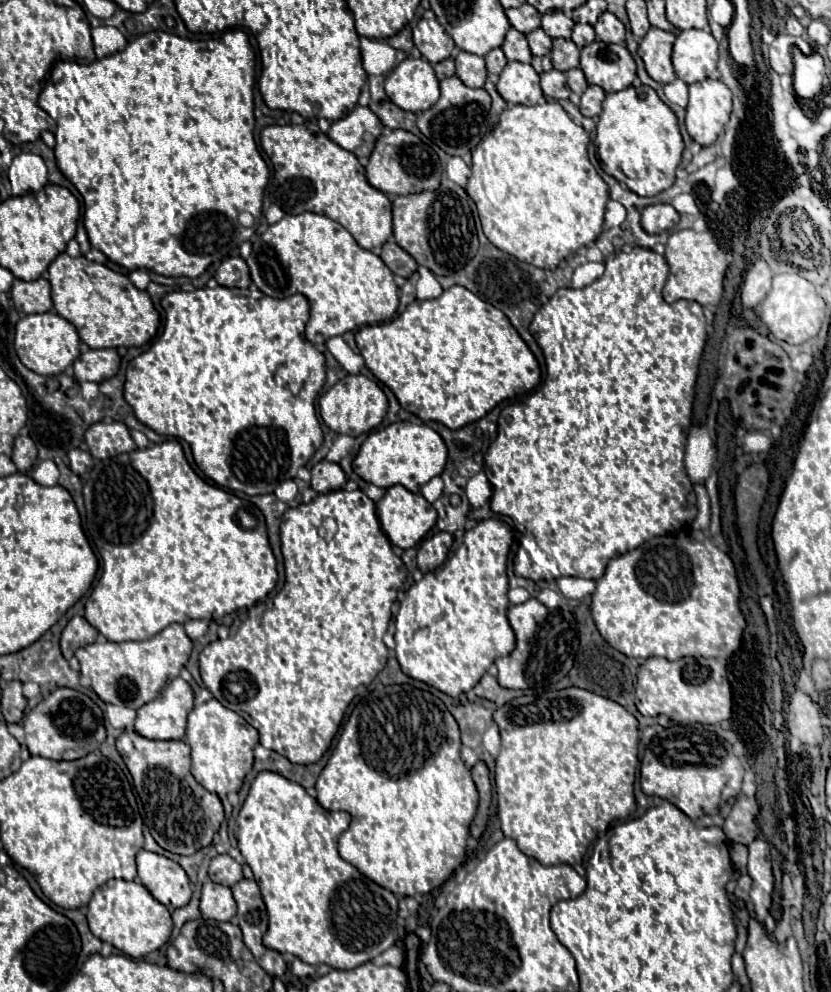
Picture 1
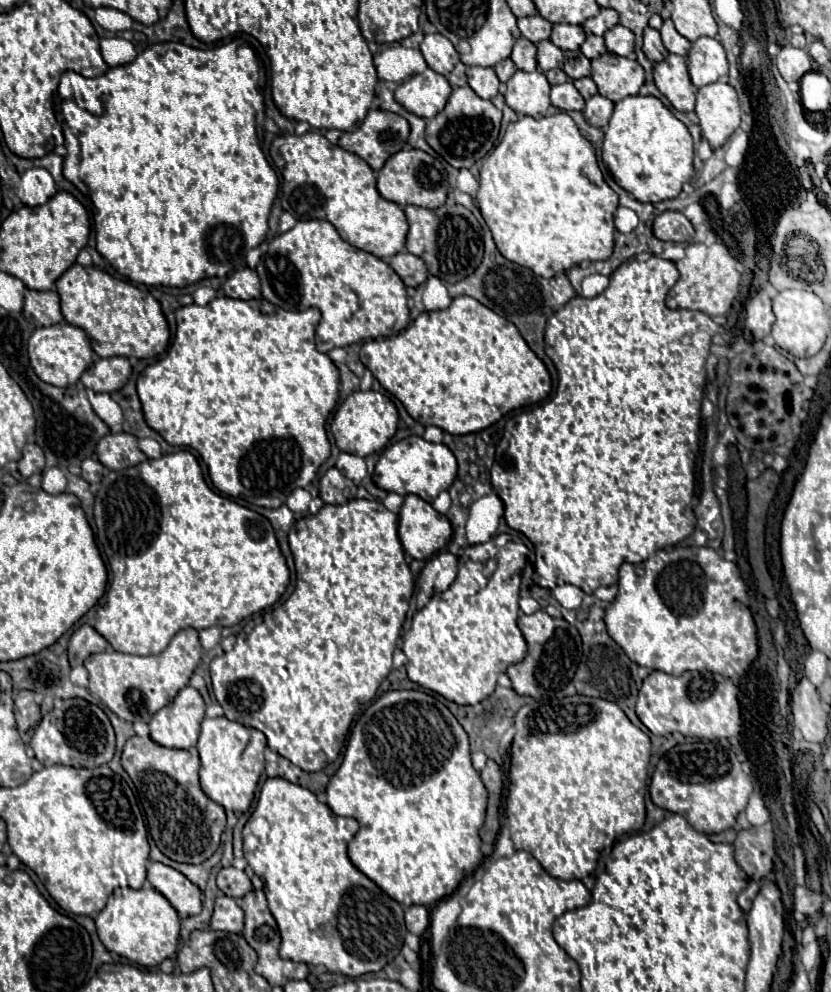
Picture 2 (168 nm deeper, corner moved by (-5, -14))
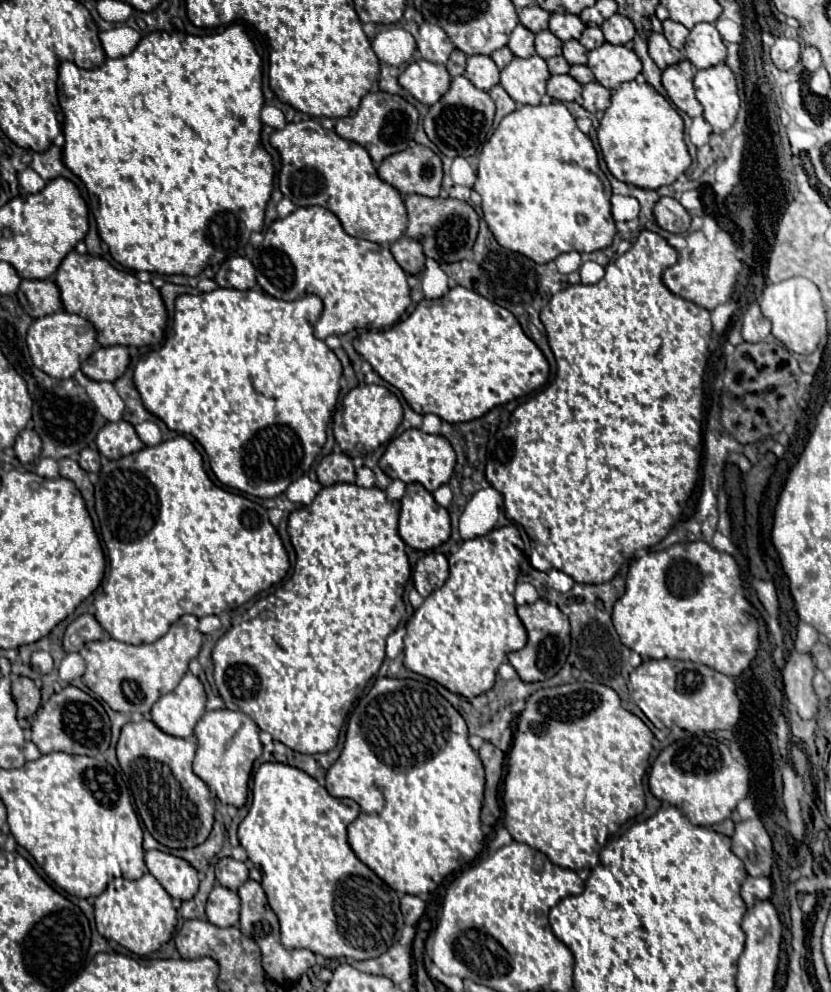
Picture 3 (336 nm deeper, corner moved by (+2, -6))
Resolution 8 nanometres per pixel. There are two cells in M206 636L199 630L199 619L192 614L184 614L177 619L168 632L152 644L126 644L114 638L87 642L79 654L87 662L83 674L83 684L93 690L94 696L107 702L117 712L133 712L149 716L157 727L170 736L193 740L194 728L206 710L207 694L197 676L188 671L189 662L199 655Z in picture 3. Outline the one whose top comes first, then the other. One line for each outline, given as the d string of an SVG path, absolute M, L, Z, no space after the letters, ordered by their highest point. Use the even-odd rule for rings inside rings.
M184 614L168 632L152 644L126 644L114 638L87 642L79 654L87 662L83 684L93 690L94 696L107 702L117 712L133 712L147 716L161 695L177 687L188 671L189 662L199 655L206 636L199 630L199 619Z
M187 671L175 690L157 699L148 716L170 736L193 740L194 728L203 717L207 699L201 680Z

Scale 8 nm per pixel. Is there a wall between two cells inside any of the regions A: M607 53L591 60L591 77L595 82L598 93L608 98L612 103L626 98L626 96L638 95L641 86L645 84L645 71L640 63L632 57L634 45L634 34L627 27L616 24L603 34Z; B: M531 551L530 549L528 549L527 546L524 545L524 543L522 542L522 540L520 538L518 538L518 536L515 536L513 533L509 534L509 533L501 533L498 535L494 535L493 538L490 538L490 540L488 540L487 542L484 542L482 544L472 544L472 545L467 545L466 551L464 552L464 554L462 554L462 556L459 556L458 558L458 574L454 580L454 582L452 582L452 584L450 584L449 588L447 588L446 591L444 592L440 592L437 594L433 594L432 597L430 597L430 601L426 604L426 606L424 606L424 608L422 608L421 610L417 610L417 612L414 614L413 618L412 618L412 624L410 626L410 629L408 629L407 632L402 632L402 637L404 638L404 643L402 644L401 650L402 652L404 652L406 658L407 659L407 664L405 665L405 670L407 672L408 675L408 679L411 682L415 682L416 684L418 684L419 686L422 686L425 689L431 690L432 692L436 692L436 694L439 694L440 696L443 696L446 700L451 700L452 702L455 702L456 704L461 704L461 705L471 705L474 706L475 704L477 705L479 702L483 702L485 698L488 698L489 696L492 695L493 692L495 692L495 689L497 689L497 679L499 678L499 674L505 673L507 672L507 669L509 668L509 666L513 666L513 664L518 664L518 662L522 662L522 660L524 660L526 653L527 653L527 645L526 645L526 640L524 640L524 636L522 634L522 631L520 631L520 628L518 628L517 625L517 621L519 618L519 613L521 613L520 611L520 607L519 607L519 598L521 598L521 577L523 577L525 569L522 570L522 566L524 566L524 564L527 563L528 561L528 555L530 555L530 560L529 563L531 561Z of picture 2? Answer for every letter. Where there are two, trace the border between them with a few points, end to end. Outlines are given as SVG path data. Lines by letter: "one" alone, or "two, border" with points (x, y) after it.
A: two, border (607, 51), (609, 50), (617, 55), (631, 56)
B: one

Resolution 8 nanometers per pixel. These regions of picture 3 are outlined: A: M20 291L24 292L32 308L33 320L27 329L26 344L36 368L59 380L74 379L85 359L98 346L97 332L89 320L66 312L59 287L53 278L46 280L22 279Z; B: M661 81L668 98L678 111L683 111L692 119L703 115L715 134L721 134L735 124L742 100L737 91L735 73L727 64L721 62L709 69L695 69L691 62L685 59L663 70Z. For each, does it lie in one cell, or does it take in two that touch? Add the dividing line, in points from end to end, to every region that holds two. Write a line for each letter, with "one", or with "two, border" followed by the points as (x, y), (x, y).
A: two, border (63, 309), (48, 313), (33, 318)
B: two, border (695, 69), (693, 73), (693, 87), (695, 97), (703, 108), (703, 114)

